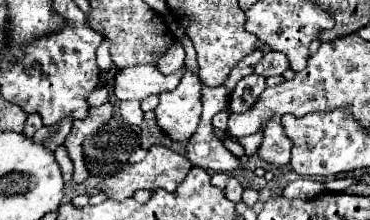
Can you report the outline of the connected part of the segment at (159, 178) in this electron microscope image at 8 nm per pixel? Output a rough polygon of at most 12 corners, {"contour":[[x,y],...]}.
{"contour":[[155,145],[143,161],[101,181],[109,199],[137,189],[175,191],[187,177],[183,155]]}

